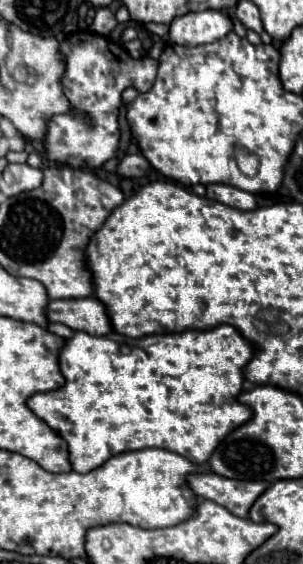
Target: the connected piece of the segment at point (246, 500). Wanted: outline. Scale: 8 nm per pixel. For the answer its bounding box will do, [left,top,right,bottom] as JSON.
[187,473,269,517]

